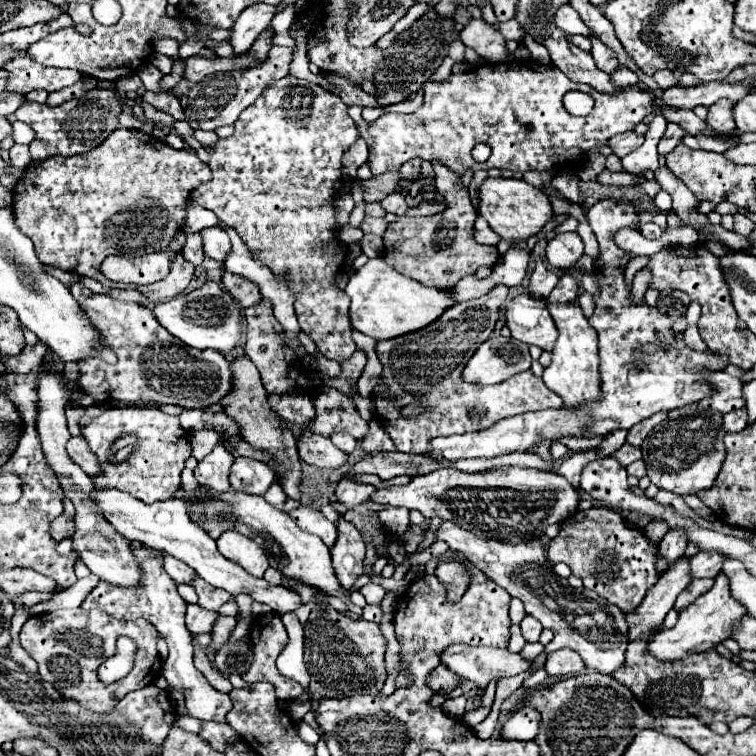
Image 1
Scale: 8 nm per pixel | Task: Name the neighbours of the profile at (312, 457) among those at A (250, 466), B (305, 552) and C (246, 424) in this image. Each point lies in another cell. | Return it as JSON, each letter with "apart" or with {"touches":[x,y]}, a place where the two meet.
{"A":"apart","B":"apart","C":{"touches":[297,450]}}

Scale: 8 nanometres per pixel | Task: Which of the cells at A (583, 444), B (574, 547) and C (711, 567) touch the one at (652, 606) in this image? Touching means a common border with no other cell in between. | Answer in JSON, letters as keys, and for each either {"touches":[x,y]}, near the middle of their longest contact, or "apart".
{"A":"apart","B":{"touches":[644,596]},"C":{"touches":[689,570]}}

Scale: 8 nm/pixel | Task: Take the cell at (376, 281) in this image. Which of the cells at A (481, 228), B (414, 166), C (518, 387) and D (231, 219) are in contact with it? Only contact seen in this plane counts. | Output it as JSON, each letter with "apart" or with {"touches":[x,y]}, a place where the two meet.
{"A":"apart","B":"apart","C":{"touches":[402,334]},"D":{"touches":[349,308]}}

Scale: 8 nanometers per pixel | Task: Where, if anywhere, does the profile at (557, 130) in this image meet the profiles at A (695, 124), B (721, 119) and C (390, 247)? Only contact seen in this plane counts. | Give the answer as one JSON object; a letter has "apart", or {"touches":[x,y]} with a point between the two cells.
{"A":{"touches":[675,109]},"B":{"touches":[720,99]},"C":{"touches":[448,168]}}

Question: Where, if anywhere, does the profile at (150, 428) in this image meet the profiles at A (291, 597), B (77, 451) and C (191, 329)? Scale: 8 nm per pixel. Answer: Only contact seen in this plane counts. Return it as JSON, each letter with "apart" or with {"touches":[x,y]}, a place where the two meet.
{"A":{"touches":[132,495]},"B":{"touches":[94,454]},"C":"apart"}

